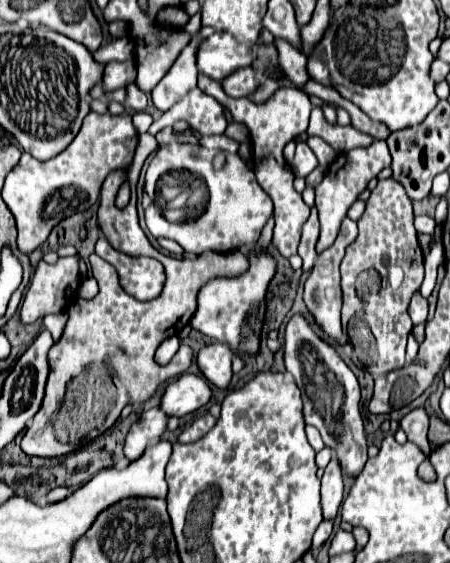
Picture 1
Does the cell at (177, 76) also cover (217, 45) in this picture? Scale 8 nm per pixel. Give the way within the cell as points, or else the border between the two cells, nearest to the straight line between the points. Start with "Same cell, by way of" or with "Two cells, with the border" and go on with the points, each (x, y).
Two cells, with the border (198, 73), (196, 67), (198, 43), (207, 39), (216, 31)

